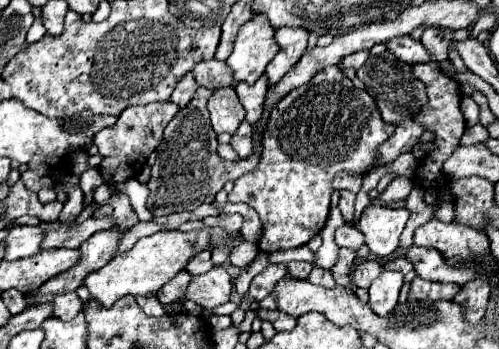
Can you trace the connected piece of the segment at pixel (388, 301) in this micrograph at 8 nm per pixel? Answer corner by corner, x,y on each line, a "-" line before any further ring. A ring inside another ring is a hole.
382,271
382,275
370,287
370,307
376,315
386,317
398,305
398,293
402,289
402,275
396,271

